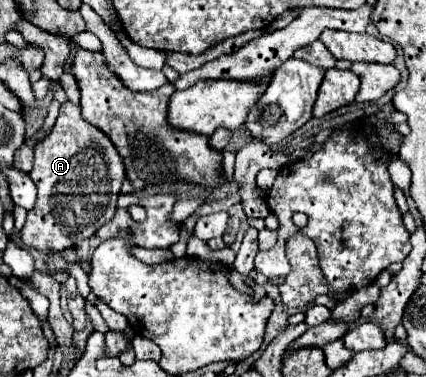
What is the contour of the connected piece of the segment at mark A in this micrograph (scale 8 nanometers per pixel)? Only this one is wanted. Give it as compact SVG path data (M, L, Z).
M65 101L49 137L35 145L35 163L29 175L39 193L35 209L27 213L21 229L21 241L29 249L47 253L77 247L83 239L93 237L103 223L111 221L125 181L125 167L111 139L81 117L79 105Z

